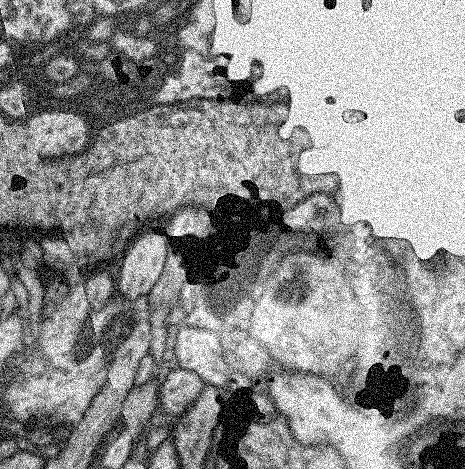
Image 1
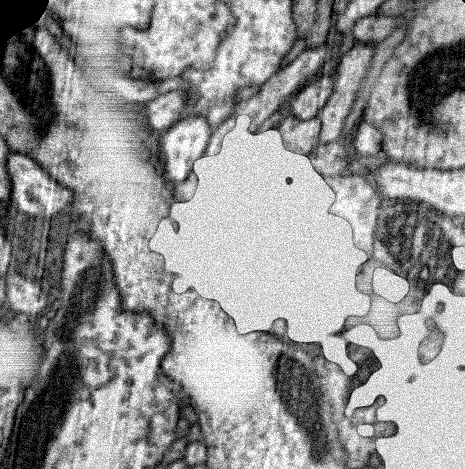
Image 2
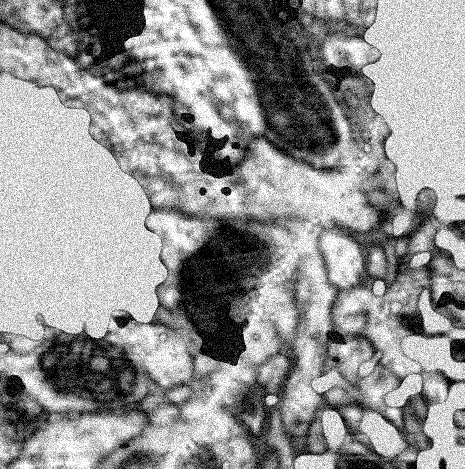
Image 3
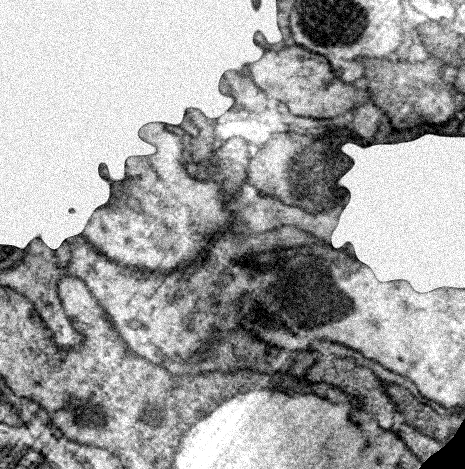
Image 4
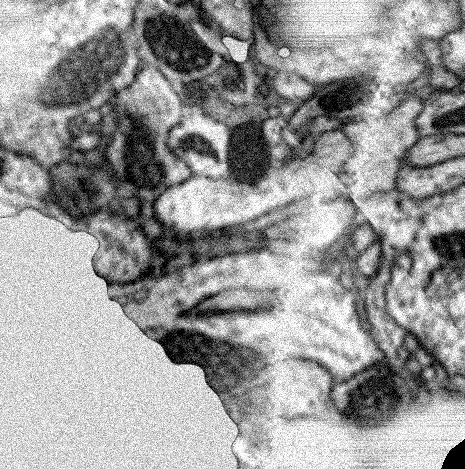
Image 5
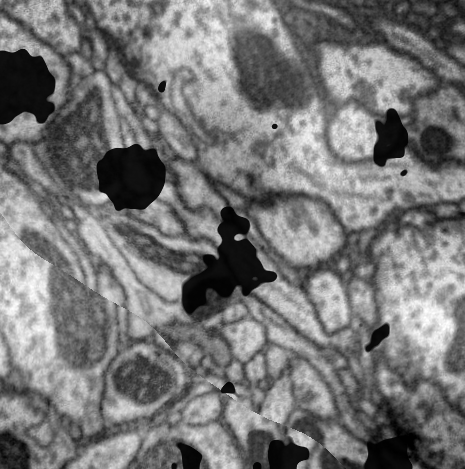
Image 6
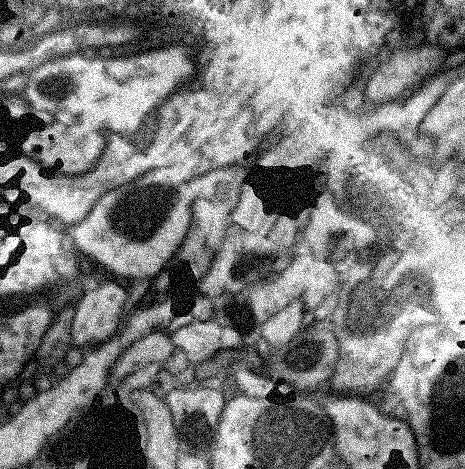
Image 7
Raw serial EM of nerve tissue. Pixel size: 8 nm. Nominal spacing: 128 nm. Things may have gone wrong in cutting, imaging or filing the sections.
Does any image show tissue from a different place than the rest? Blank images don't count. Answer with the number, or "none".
4

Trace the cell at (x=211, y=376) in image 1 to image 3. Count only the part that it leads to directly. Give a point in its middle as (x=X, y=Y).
(x=261, y=345)

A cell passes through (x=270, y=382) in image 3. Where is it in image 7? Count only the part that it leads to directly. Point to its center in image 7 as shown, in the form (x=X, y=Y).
(x=175, y=364)

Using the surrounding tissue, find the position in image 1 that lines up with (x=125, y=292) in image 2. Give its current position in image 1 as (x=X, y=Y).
(x=210, y=114)

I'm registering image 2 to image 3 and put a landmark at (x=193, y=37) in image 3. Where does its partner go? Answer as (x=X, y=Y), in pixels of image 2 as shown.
(x=121, y=379)

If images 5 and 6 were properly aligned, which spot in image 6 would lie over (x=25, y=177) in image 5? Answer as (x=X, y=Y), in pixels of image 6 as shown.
(x=43, y=144)

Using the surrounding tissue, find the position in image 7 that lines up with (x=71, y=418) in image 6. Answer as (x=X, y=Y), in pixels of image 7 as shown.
(x=388, y=365)

